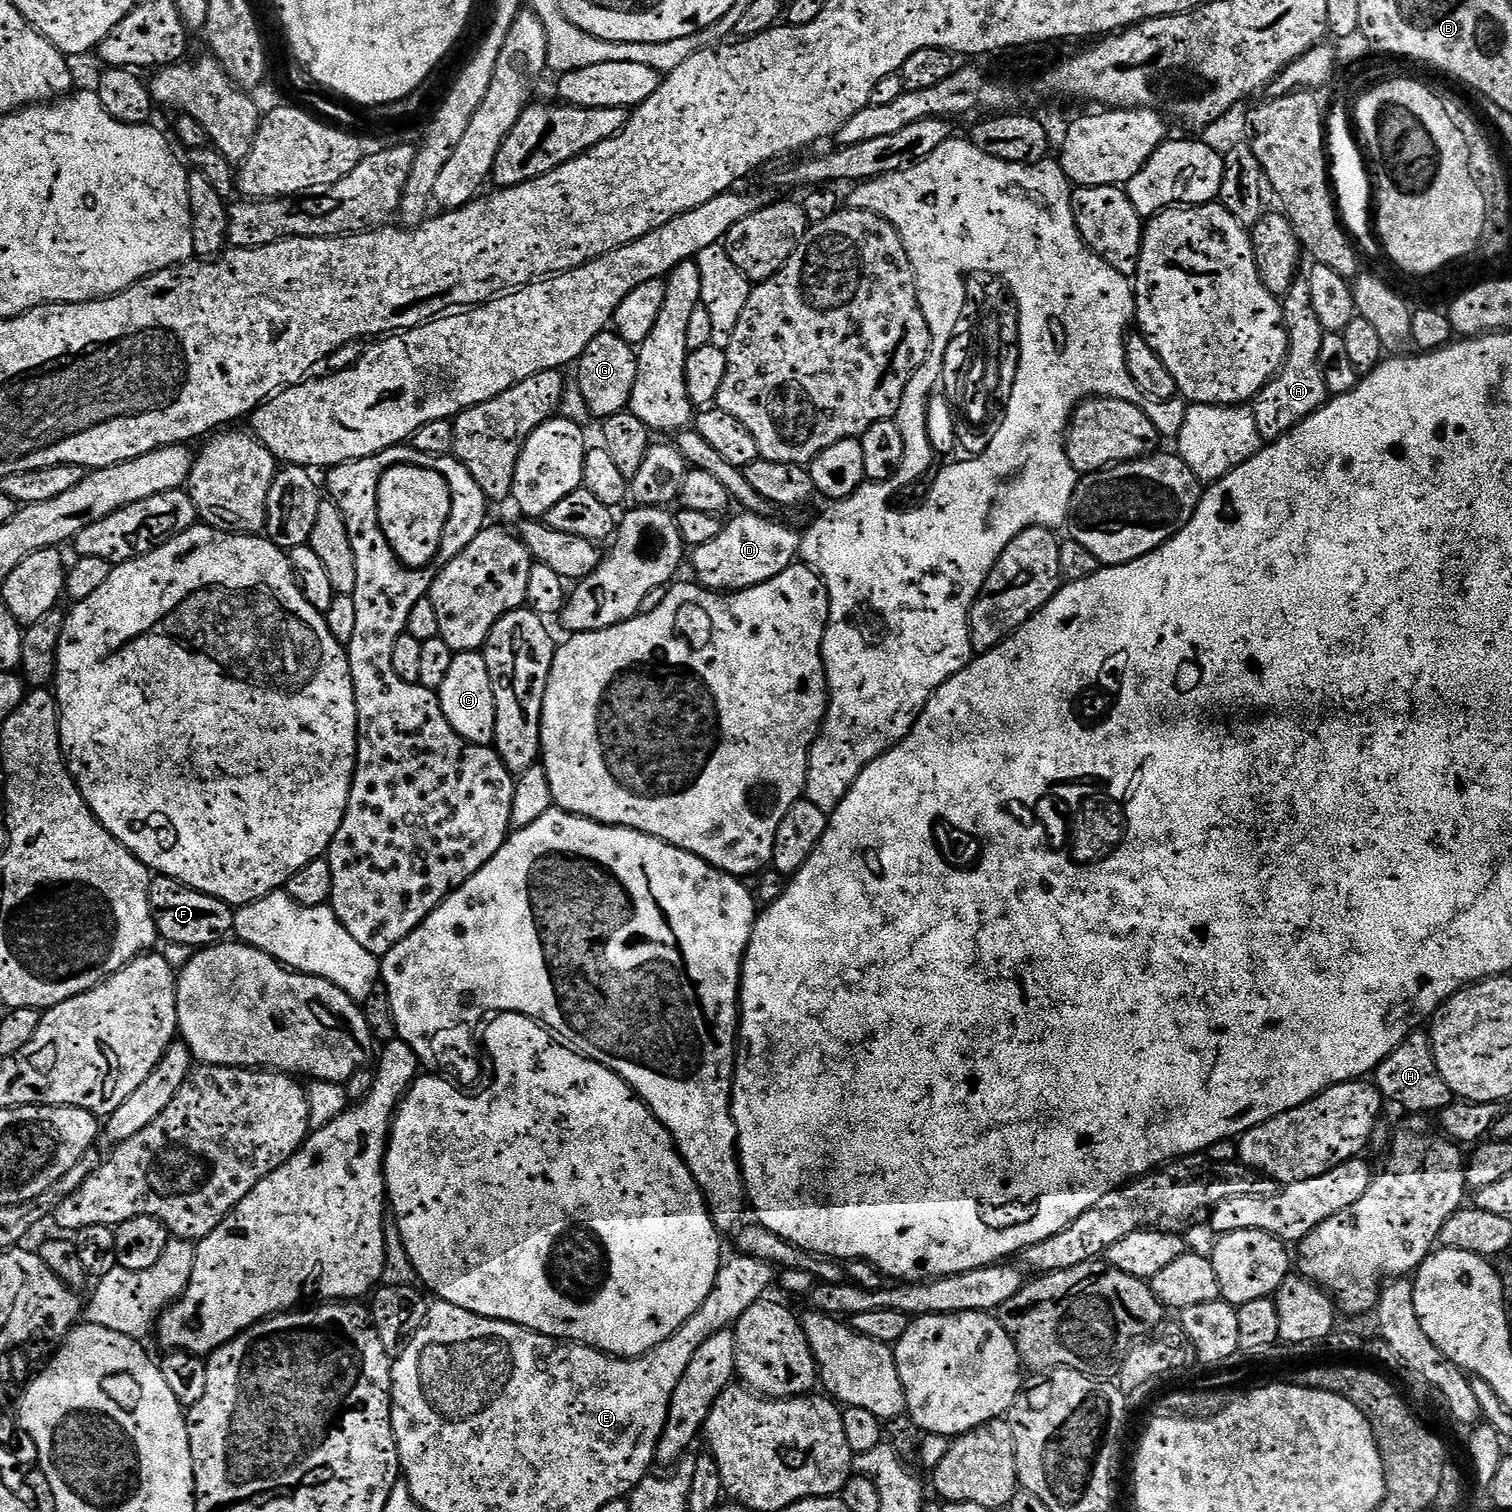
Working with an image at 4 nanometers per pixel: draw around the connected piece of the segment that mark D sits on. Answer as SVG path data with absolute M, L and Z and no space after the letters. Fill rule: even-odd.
M745 511L740 515L744 516L736 516L721 527L718 538L710 538L710 542L691 553L690 564L692 560L695 579L714 592L740 592L743 588L770 582L770 578L782 574L782 570L793 564L800 551L801 537L795 536L786 525L755 512Z

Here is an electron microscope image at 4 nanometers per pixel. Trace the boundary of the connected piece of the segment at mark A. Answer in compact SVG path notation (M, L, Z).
M1300 298L1292 305L1287 305L1286 323L1290 345L1288 357L1284 359L1279 374L1262 388L1250 404L1260 439L1265 443L1272 443L1284 436L1294 425L1300 424L1310 414L1316 412L1330 398L1320 369L1320 351L1325 331L1318 322L1318 314L1314 314L1307 299Z

